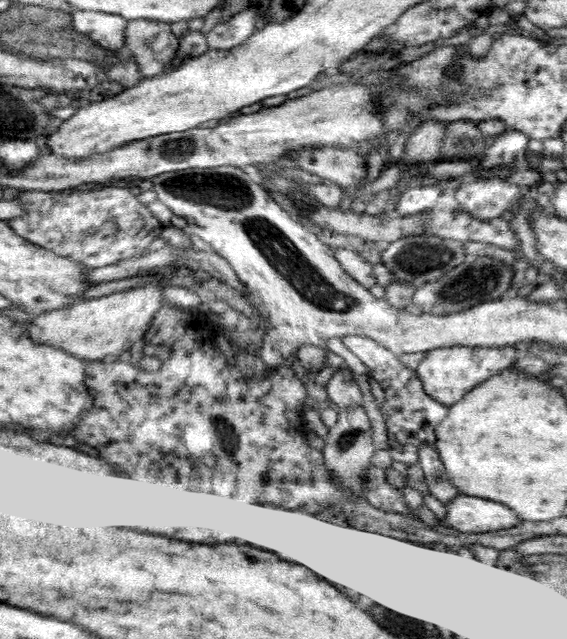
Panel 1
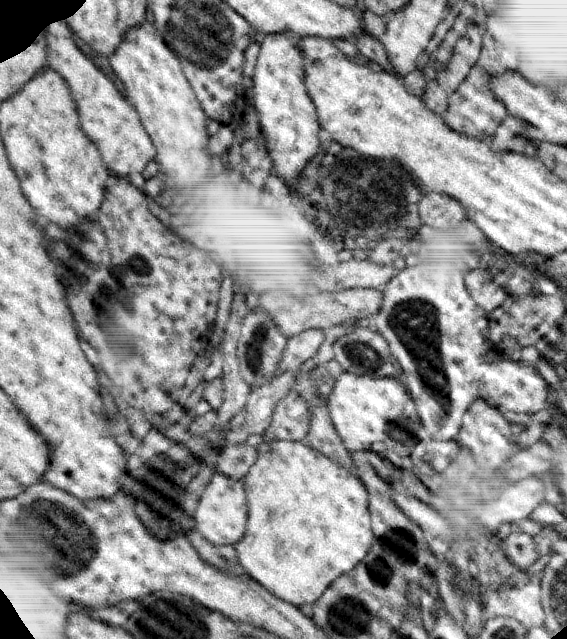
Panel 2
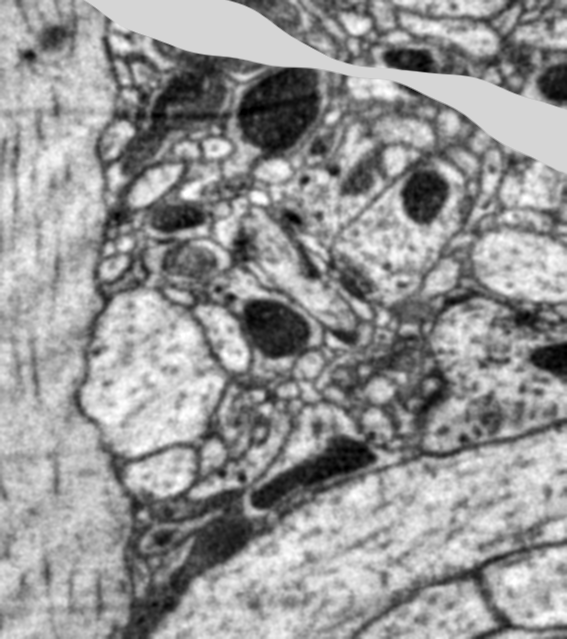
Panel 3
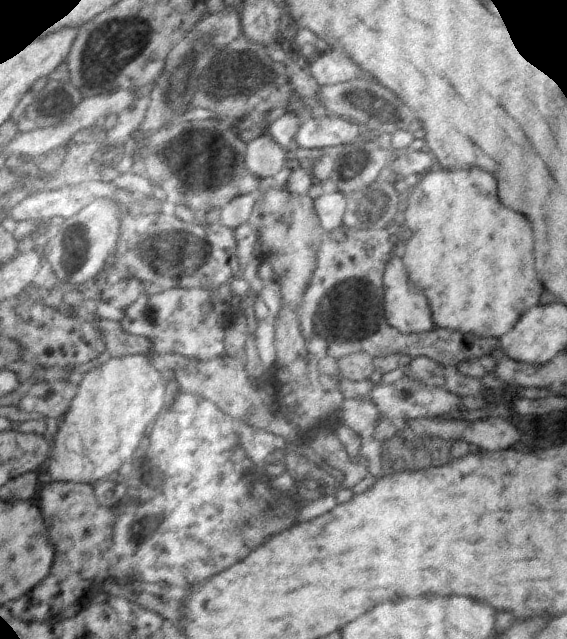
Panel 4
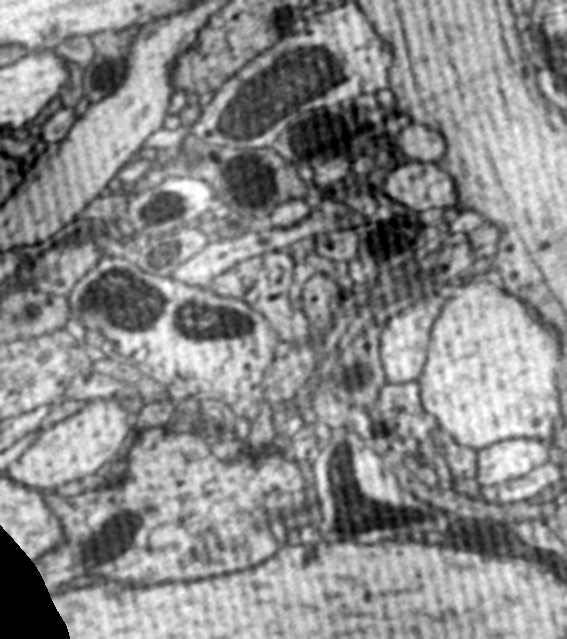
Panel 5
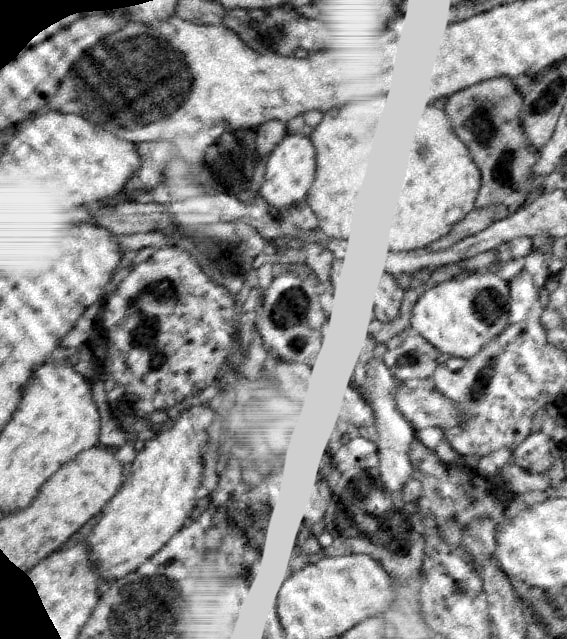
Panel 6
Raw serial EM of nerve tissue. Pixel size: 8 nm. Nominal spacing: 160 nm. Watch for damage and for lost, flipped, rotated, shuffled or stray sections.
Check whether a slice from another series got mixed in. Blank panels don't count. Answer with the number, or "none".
none

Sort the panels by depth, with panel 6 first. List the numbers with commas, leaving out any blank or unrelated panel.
6, 2, 1, 5, 3, 4

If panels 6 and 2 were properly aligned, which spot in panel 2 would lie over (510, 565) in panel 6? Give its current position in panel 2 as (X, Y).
(505, 177)

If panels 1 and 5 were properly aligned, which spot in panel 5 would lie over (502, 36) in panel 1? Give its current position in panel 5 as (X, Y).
(307, 17)

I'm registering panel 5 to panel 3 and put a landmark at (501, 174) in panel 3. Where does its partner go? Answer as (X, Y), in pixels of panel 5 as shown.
(73, 337)

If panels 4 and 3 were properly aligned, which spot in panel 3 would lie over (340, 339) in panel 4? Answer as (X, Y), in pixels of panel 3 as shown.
(299, 343)

